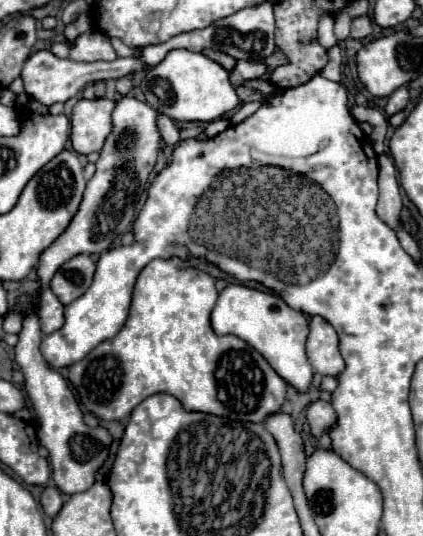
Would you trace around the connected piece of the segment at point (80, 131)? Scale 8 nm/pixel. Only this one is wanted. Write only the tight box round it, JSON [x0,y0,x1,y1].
[71,98,115,154]

